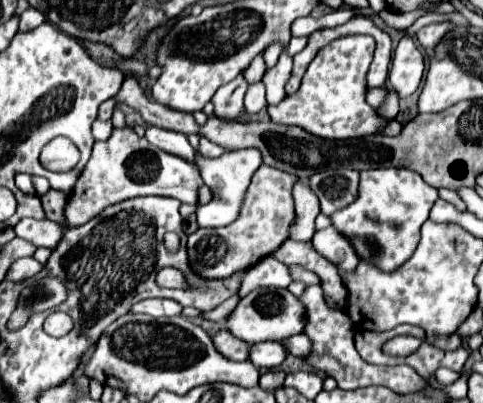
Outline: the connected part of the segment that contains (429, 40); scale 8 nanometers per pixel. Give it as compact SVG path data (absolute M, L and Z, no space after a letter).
M433 23L433 25L427 25L427 27L423 27L423 29L417 31L417 39L425 47L427 55L433 53L433 47L443 39L445 31L449 31L451 27L453 27L453 23L441 23L441 25Z

